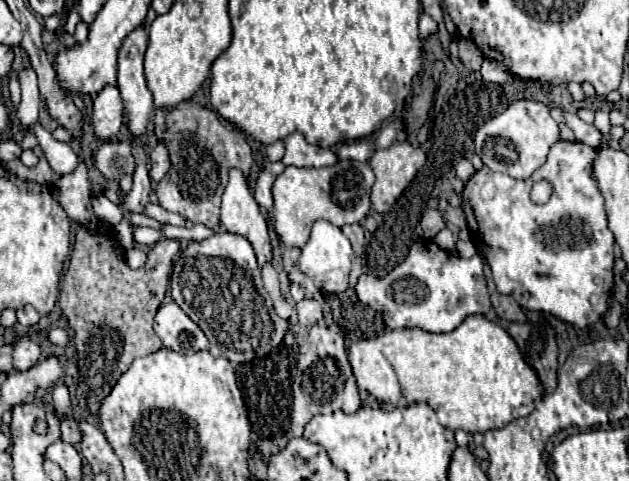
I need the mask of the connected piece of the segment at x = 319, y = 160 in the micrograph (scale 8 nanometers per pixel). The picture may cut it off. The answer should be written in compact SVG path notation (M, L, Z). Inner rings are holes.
M294 132L288 138L284 138L284 146L286 146L286 154L282 162L286 166L322 168L322 166L332 166L338 160L332 150L324 150L320 146L308 144L300 132Z

